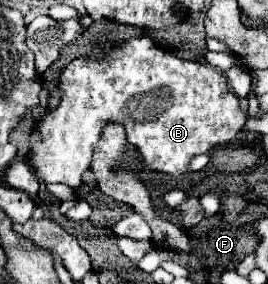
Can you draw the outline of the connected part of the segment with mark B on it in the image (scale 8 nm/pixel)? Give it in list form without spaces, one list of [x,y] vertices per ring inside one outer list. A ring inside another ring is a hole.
[[[147,36],[133,38],[115,48],[103,37],[97,56],[73,60],[63,70],[59,80],[61,102],[57,108],[45,108],[41,120],[35,122],[35,128],[29,136],[29,152],[25,156],[29,168],[41,182],[61,182],[71,188],[79,188],[83,184],[83,174],[91,170],[93,148],[101,140],[103,128],[109,122],[121,124],[125,128],[127,142],[137,146],[145,164],[151,170],[179,176],[187,170],[187,164],[193,156],[205,154],[213,146],[229,144],[247,120],[247,114],[241,110],[239,98],[229,90],[223,72],[209,64],[177,58],[169,50],[159,50],[159,46],[155,46]]]

